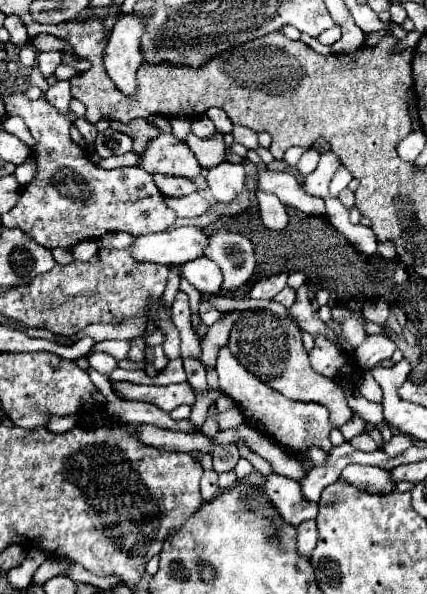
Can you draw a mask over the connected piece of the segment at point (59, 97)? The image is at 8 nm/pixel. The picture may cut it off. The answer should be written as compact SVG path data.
M57 80L57 82L49 88L49 92L47 92L45 98L47 98L59 112L71 116L71 120L77 118L73 112L69 112L69 100L71 100L71 94L69 94L69 80Z

